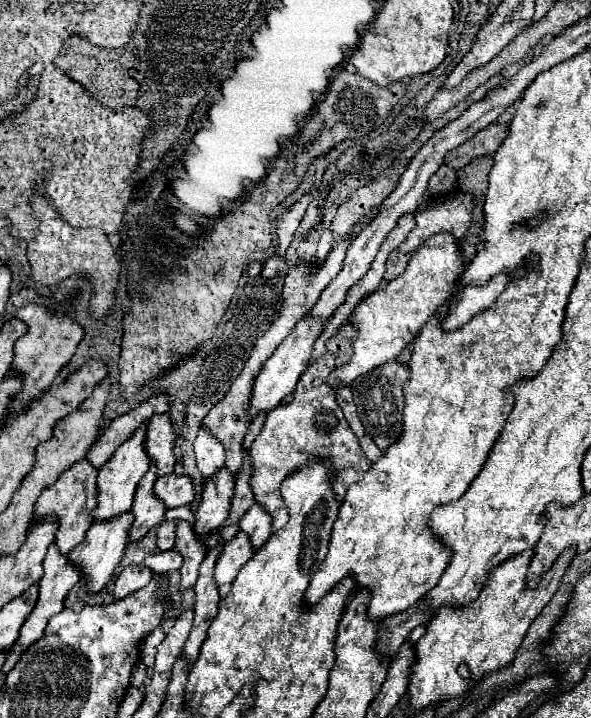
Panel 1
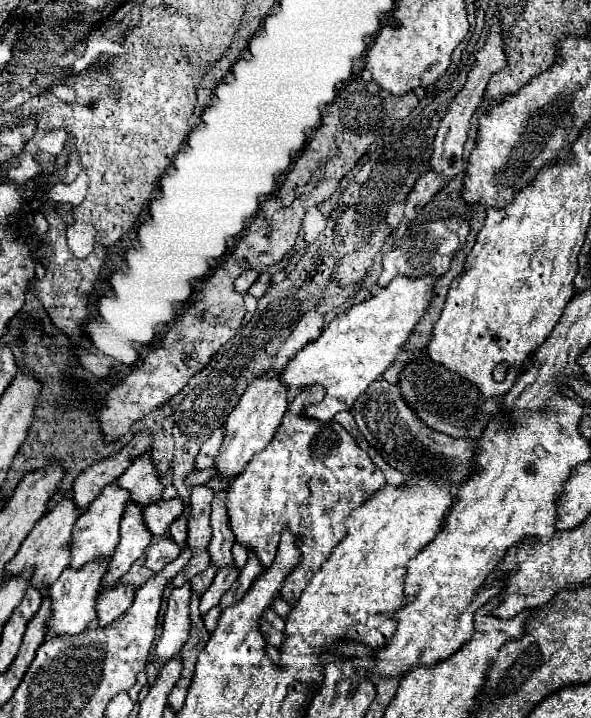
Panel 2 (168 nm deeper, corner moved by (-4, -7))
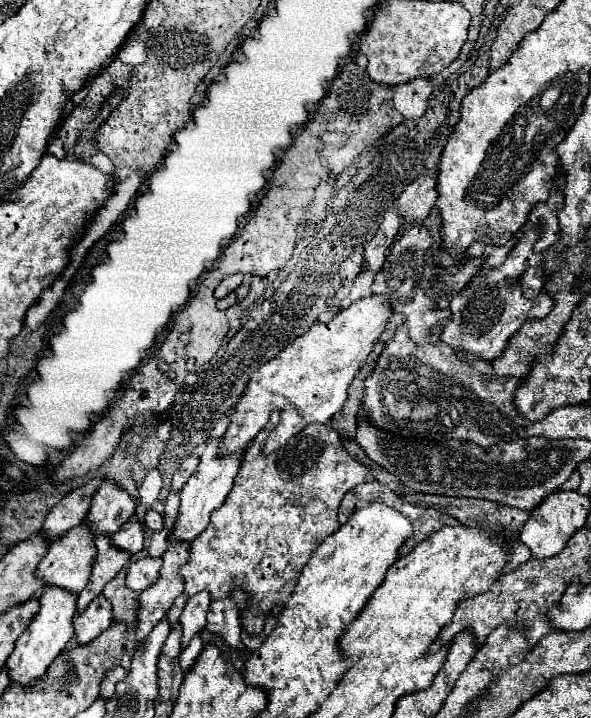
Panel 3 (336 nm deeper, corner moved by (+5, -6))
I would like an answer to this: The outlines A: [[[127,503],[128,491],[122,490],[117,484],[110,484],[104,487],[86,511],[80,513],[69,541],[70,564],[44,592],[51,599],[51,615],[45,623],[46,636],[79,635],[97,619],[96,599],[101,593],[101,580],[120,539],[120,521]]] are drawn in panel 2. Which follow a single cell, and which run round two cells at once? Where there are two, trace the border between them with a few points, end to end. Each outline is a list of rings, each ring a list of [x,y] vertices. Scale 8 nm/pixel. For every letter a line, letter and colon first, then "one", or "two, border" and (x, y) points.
A: two, border (109, 558), (96, 558), (79, 568), (71, 568), (69, 565)

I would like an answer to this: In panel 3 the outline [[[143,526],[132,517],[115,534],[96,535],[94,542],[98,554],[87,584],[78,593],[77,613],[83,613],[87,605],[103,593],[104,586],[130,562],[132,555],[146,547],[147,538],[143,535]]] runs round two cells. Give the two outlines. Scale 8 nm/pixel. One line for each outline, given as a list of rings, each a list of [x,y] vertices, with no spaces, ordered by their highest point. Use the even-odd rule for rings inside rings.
[[[132,517],[127,523],[123,524],[119,528],[119,531],[115,531],[115,534],[111,535],[111,541],[113,545],[119,547],[120,550],[125,550],[130,554],[140,552],[146,547],[147,538],[144,537],[143,524]]]
[[[98,534],[95,538],[95,547],[98,554],[95,557],[93,571],[84,586],[83,591],[78,593],[77,613],[83,613],[87,605],[103,593],[104,586],[130,562],[132,554],[113,545],[111,535]]]

